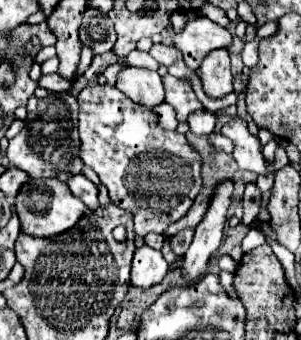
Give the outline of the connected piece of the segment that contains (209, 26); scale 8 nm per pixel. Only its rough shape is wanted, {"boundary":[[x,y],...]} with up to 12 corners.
{"boundary":[[200,16],[172,34],[190,70],[204,56],[228,48],[232,36]]}

